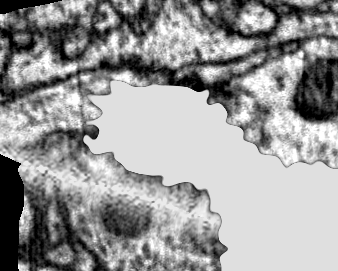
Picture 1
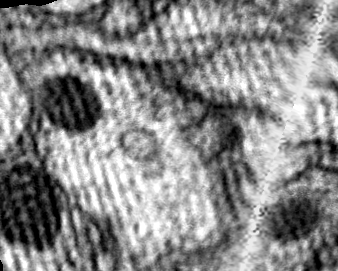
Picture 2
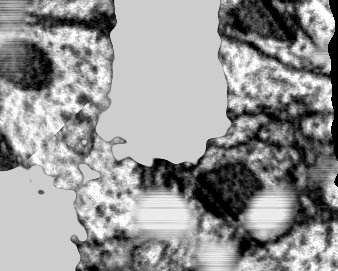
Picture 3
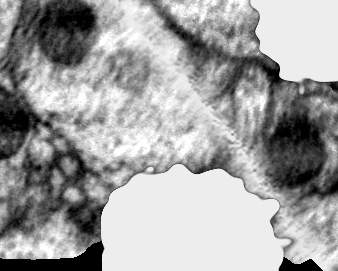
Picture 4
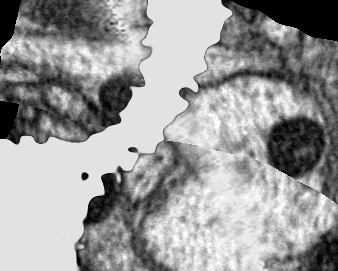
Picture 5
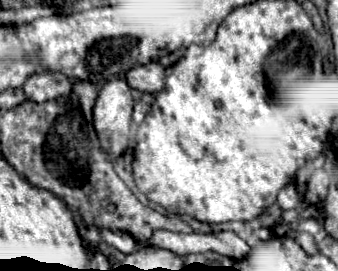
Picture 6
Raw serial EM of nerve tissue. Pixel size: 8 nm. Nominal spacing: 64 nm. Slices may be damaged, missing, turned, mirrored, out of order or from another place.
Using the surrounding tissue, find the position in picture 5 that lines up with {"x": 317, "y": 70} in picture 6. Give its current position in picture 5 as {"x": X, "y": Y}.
{"x": 321, "y": 158}

